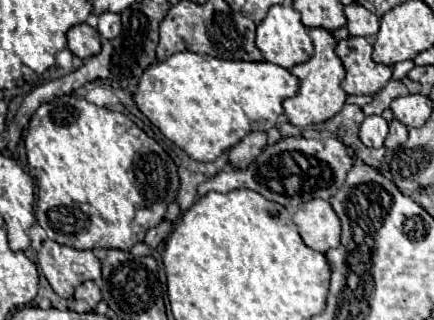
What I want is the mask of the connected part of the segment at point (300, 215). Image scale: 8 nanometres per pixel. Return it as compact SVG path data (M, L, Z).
M315 198L301 204L293 214L293 222L309 248L325 254L327 250L339 246L341 222L327 200Z

